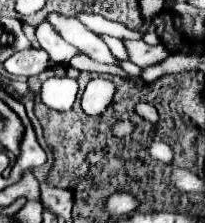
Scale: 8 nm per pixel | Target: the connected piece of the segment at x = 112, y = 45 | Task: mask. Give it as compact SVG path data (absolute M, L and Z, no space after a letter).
M99 34L99 36L103 39L103 41L108 45L109 49L111 50L112 54L119 60L129 60L127 55L127 50L125 49L121 40L104 35Z

